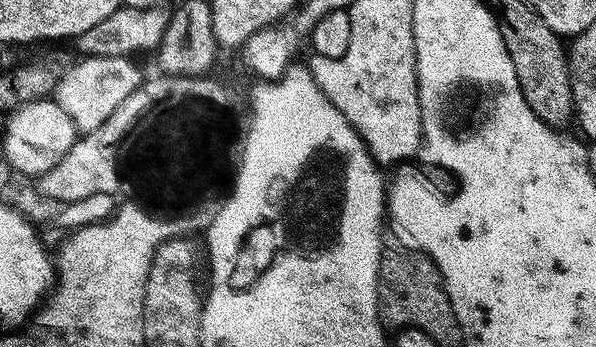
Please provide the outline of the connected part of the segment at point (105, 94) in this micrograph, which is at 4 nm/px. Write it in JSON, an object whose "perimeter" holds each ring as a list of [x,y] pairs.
{"perimeter":[[[85,56],[80,59],[78,66],[73,66],[69,71],[62,73],[57,79],[55,101],[71,116],[78,131],[88,132],[99,128],[101,124],[119,106],[127,100],[143,81],[143,73],[136,66],[134,59],[129,56],[119,58],[95,58]]]}

